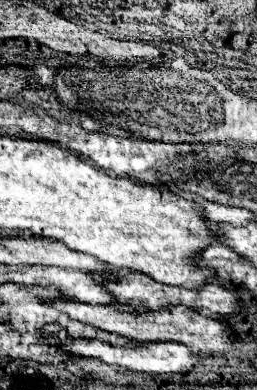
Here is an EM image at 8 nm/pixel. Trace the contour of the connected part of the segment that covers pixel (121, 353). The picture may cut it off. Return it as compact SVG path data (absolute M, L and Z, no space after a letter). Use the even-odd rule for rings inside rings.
M64 330L56 332L60 346L64 346L66 352L72 352L76 356L86 356L86 358L96 358L106 364L118 364L126 370L136 370L136 372L146 372L146 374L186 374L194 366L200 364L200 358L188 350L188 346L178 344L178 342L154 342L154 344L138 344L138 342L128 342L126 346L112 346L108 342L100 340L70 340Z

